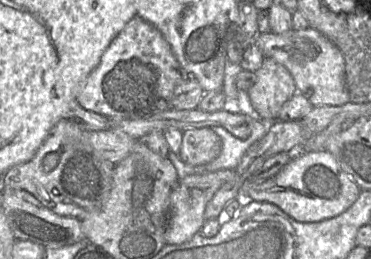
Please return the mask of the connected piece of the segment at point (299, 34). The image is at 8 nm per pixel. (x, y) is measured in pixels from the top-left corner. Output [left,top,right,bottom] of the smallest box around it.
[254,27,350,106]

